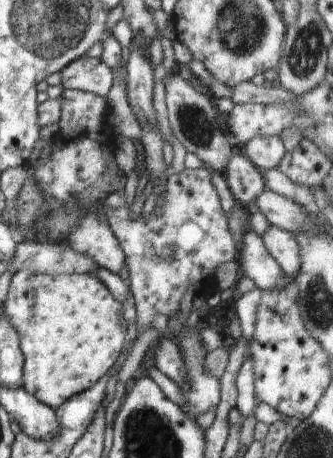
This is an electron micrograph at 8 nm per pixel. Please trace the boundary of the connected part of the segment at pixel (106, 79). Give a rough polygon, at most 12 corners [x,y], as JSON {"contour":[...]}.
{"contour":[[81,56],[61,70],[64,89],[107,98],[114,72]]}

